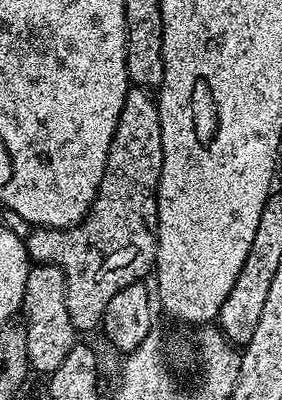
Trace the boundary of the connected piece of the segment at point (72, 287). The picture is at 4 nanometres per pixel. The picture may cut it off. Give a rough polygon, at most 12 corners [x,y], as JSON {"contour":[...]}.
{"contour":[[129,88],[90,211],[27,234],[81,334],[156,264],[160,107]]}

